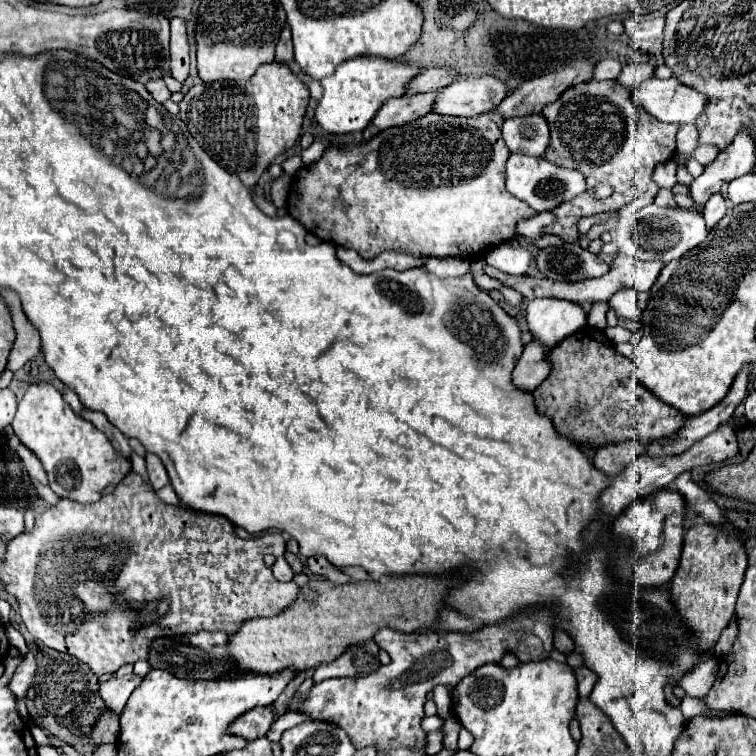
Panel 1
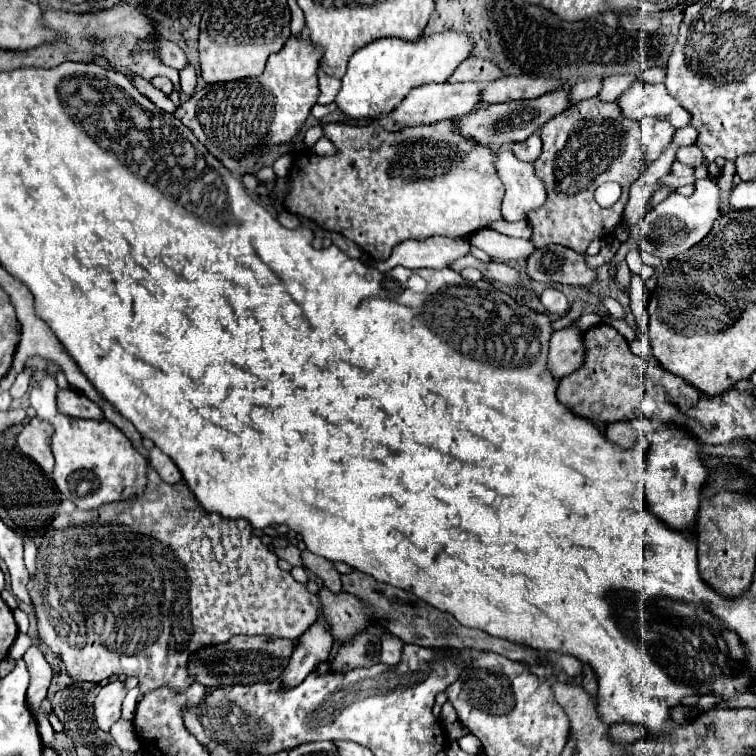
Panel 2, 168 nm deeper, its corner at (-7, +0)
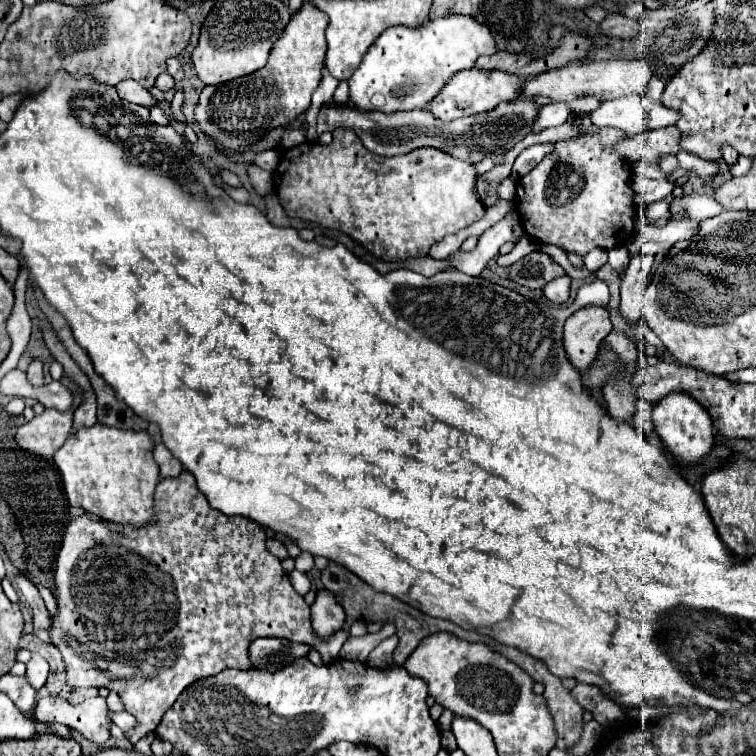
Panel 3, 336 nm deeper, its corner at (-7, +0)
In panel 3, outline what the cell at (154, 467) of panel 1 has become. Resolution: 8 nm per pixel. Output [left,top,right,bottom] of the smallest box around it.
[153,444,183,478]

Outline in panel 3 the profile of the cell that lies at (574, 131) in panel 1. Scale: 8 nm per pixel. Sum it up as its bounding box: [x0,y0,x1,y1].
[515,114,633,256]

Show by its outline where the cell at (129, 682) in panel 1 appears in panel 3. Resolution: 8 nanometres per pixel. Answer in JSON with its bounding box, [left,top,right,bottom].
[35,696,111,746]

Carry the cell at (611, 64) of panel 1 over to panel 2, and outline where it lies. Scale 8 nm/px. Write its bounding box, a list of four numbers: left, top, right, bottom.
[569,76,603,104]

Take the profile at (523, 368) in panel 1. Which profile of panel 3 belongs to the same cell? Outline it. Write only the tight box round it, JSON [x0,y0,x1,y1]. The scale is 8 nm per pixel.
[565,306,611,370]

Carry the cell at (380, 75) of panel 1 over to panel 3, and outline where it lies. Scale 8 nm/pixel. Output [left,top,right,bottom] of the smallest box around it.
[349,16,495,114]

